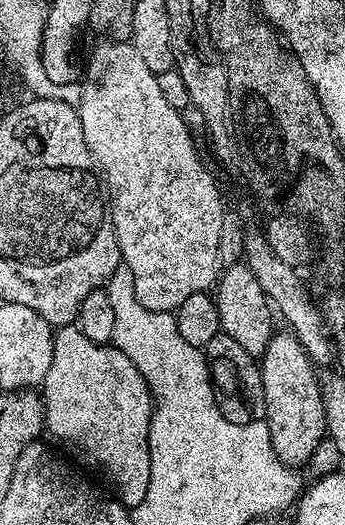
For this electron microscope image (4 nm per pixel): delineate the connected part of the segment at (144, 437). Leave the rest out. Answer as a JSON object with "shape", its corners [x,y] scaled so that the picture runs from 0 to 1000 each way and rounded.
{"shape":[[[223,617],[177,621],[157,638],[151,699],[119,730],[122,779],[133,785],[136,827],[148,825],[232,884],[241,895],[264,893],[330,930],[328,945],[368,966],[400,962],[429,943],[435,910],[435,861],[429,821],[446,768],[417,714],[394,707],[383,684],[333,665],[328,655],[281,657],[243,638]]]}

